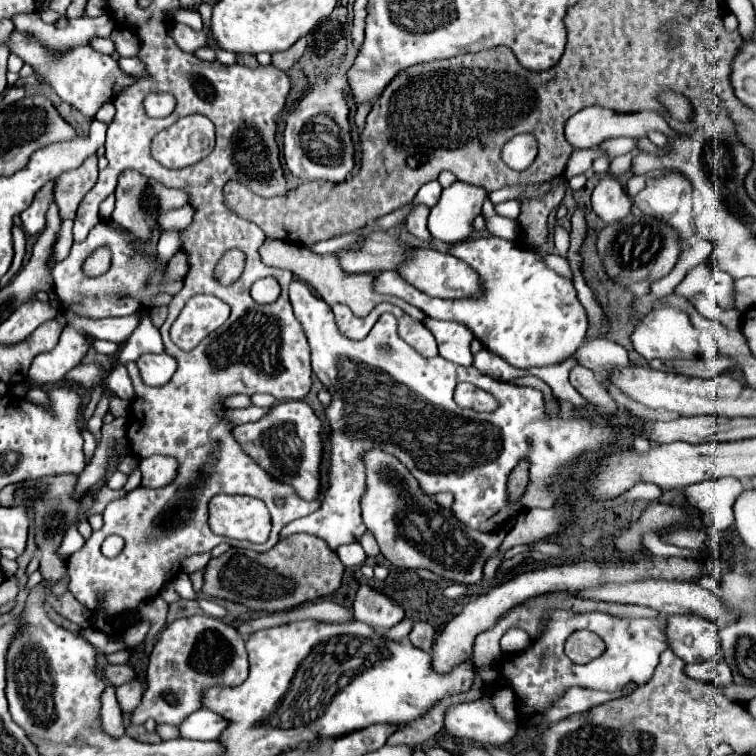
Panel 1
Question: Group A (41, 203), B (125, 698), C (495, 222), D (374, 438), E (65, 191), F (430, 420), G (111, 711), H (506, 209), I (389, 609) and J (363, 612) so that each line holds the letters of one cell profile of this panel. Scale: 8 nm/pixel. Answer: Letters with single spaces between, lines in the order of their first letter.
A
B
C
D F
E
G
H
I J

